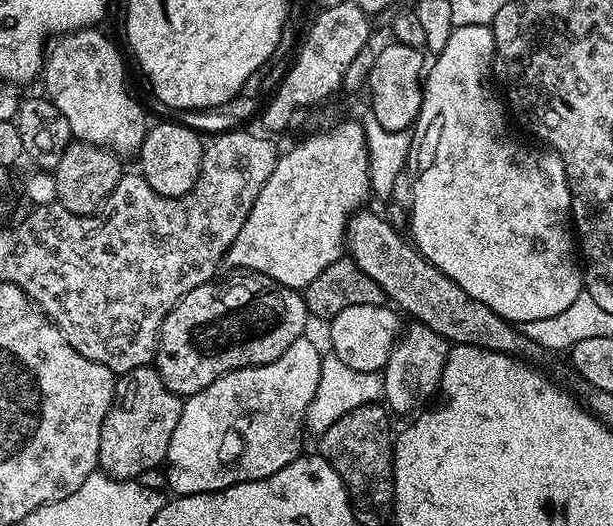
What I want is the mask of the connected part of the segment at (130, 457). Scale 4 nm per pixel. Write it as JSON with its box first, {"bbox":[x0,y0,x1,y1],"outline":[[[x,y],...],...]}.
{"bbox":[97,366,183,480],"outline":[[[156,366],[136,367],[130,371],[124,372],[117,380],[117,398],[115,405],[107,413],[107,417],[103,421],[103,429],[99,433],[99,457],[97,458],[100,470],[106,475],[110,475],[112,479],[136,479],[140,480],[141,475],[145,475],[148,471],[153,471],[157,466],[164,464],[167,460],[167,449],[171,445],[171,433],[175,433],[175,425],[179,425],[179,417],[181,416],[181,405],[183,399],[174,393],[171,389],[167,389],[167,385],[163,385],[163,381],[159,377]]]}

